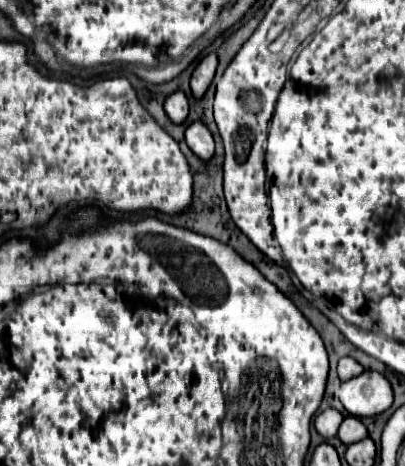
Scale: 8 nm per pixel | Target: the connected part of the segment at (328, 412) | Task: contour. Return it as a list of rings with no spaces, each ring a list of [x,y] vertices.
[[[329,407],[329,409],[325,409],[325,411],[321,411],[321,413],[317,415],[317,419],[315,419],[315,429],[317,429],[317,433],[319,433],[321,437],[331,439],[331,437],[337,435],[337,429],[339,429],[341,421],[343,421],[343,415],[341,415],[337,409],[331,409],[331,407]]]

